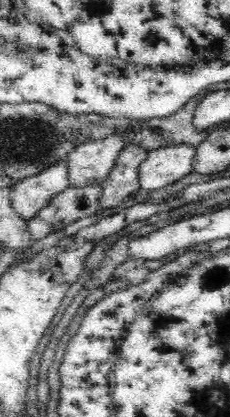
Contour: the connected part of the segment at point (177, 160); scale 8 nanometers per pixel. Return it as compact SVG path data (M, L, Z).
M172 144L163 148L148 151L146 159L138 167L138 182L142 189L160 189L170 186L182 176L192 171L195 147L188 144Z

